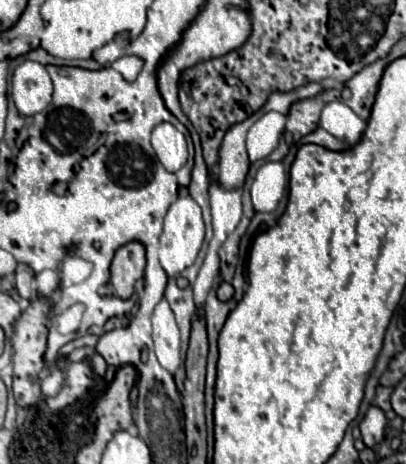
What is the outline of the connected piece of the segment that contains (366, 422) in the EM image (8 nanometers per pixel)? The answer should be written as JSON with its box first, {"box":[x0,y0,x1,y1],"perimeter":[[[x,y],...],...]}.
{"box":[360,406,386,448],"perimeter":[[[370,406],[368,414],[360,422],[360,432],[366,448],[374,448],[382,438],[386,430],[386,416],[378,406]]]}

